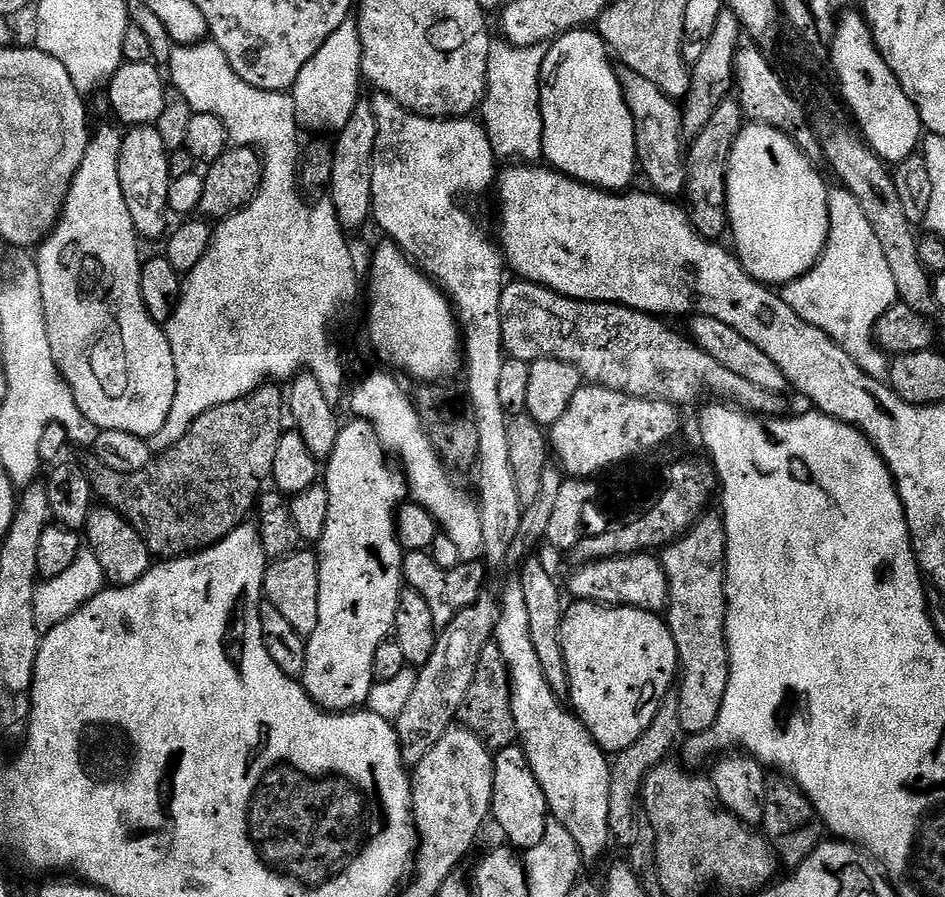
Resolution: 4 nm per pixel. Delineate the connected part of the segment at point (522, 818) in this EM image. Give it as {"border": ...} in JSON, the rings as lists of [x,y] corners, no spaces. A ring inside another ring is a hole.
{"border":[[[509,746],[497,751],[492,765],[492,808],[491,819],[496,819],[500,832],[509,840],[507,843],[516,850],[537,848],[545,843],[544,831],[550,825],[550,813],[544,801],[544,795],[536,785],[528,763],[524,761],[524,754],[519,747]]]}

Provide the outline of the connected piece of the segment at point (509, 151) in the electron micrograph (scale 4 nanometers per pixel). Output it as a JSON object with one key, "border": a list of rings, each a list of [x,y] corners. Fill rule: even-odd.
{"border":[[[500,42],[496,49],[488,52],[488,81],[478,116],[497,157],[513,156],[516,162],[536,162],[541,159],[542,118],[538,111],[538,89],[544,54],[545,49],[540,46],[513,48],[506,42]]]}

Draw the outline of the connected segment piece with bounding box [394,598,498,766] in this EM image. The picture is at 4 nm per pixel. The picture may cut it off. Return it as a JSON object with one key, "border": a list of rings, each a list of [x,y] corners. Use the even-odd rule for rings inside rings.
{"border":[[[481,598],[439,629],[434,654],[430,654],[430,662],[423,664],[417,671],[414,690],[394,721],[396,738],[400,743],[400,757],[405,765],[415,766],[444,737],[453,723],[481,659],[480,651],[487,644],[489,647],[497,615],[497,605],[492,605],[487,598]]]}

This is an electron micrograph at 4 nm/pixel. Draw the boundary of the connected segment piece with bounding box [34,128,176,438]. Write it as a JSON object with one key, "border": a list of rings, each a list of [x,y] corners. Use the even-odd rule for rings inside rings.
{"border":[[[100,128],[93,134],[92,141],[90,139],[87,141],[84,156],[81,158],[76,171],[76,177],[73,178],[68,196],[64,200],[60,219],[57,220],[55,228],[48,233],[43,243],[39,245],[34,257],[38,264],[38,273],[41,279],[41,310],[44,312],[48,346],[52,351],[52,358],[58,366],[60,375],[64,377],[65,384],[72,391],[72,402],[75,411],[79,412],[85,421],[88,422],[89,420],[94,426],[93,429],[106,432],[118,430],[126,434],[147,438],[156,434],[167,420],[169,406],[172,404],[172,399],[176,393],[176,371],[172,365],[172,351],[168,348],[168,337],[162,331],[161,325],[154,323],[148,317],[144,303],[140,300],[138,276],[134,268],[132,272],[132,252],[128,249],[130,232],[126,227],[124,204],[121,202],[121,192],[116,180],[116,160],[119,156],[121,139],[122,136],[119,131],[116,133],[112,128]]]}

